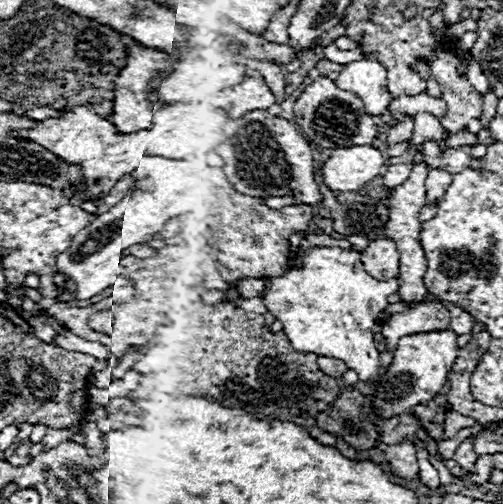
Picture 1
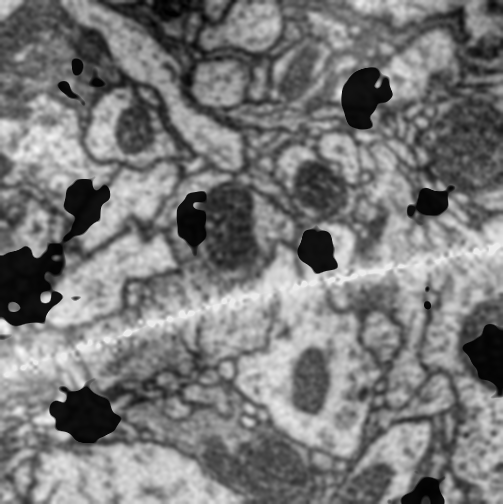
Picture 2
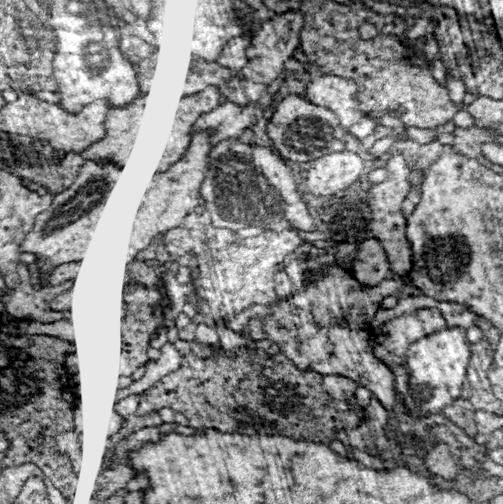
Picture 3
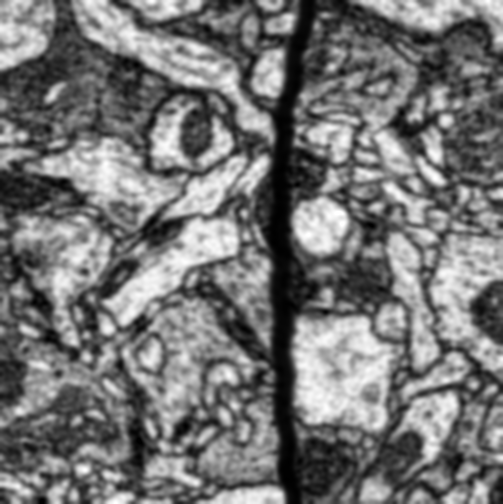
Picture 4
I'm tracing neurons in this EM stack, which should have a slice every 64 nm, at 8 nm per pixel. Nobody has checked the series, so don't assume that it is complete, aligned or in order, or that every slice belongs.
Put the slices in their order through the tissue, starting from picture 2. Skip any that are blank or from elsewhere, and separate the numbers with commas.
2, 4, 1, 3

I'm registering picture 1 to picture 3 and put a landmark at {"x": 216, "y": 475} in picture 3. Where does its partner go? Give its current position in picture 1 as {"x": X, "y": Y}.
{"x": 187, "y": 453}

